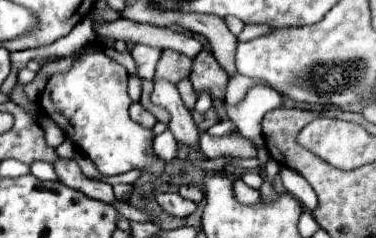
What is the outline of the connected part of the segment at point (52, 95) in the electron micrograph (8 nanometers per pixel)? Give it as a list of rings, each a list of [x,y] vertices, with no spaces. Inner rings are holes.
[[[87,45],[65,73],[55,73],[41,97],[43,111],[65,131],[67,137],[95,163],[101,175],[127,173],[131,169],[143,169],[151,175],[163,175],[163,161],[153,155],[153,129],[145,129],[129,117],[131,99],[127,95],[127,71],[113,61],[103,49]],[[71,117],[79,121],[71,121]]]

